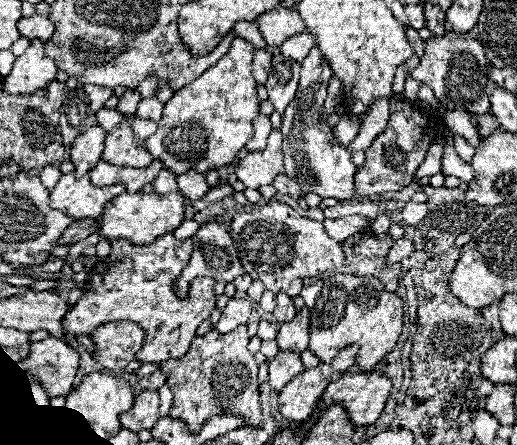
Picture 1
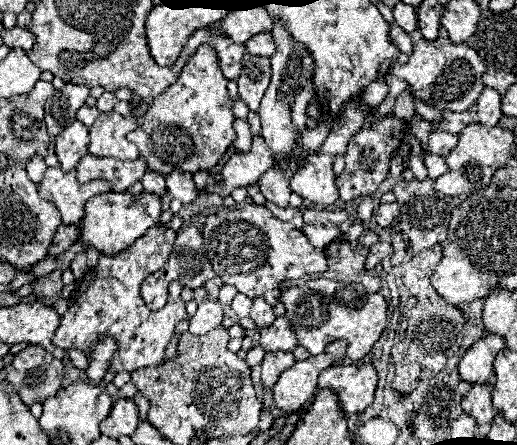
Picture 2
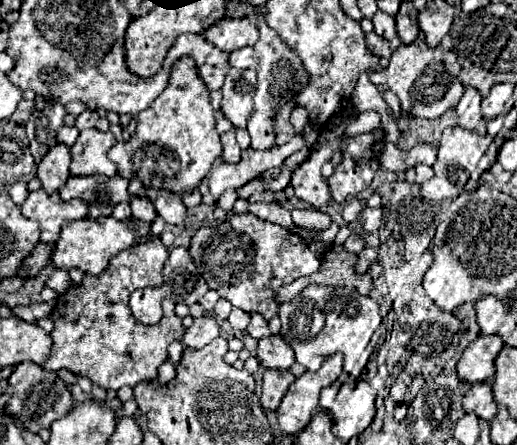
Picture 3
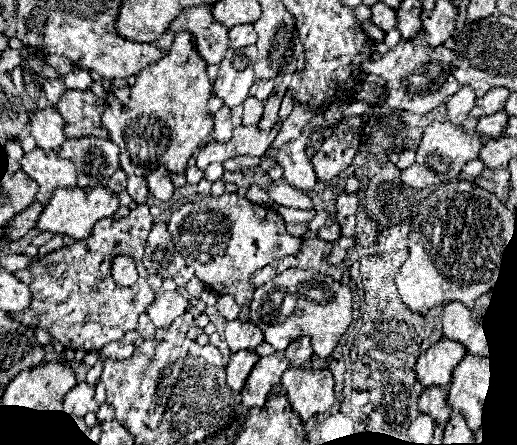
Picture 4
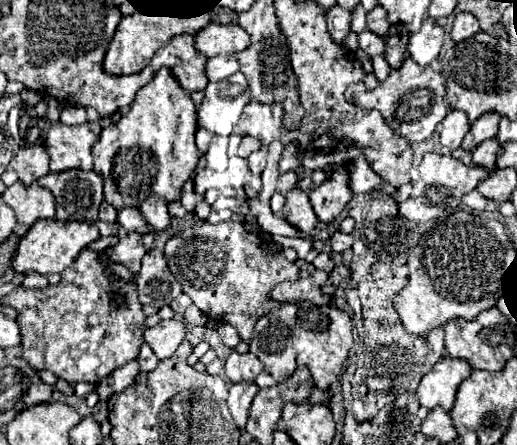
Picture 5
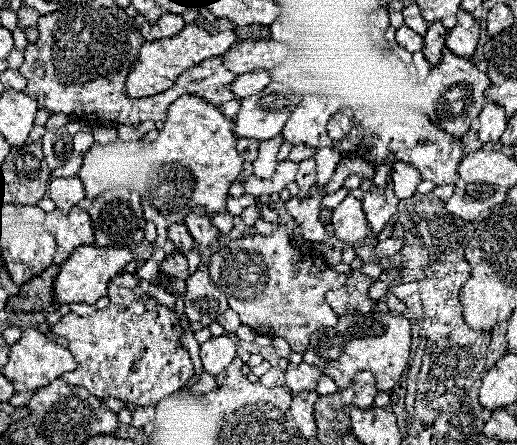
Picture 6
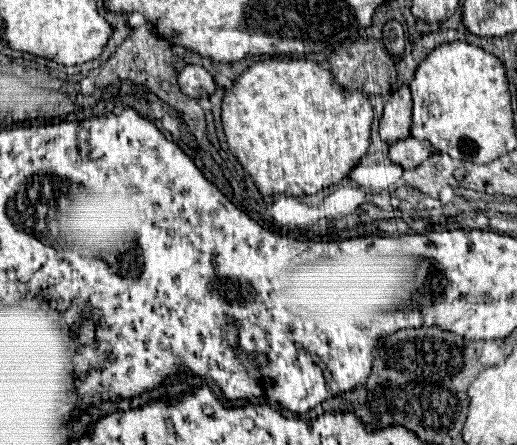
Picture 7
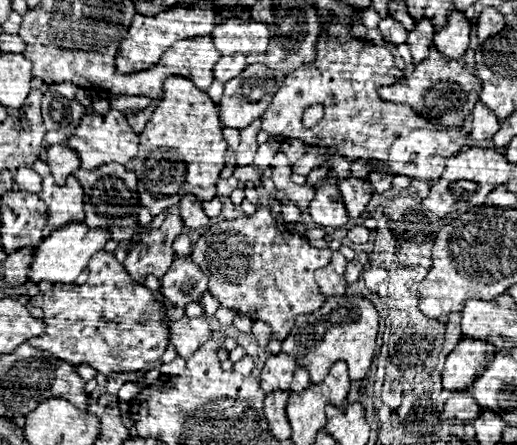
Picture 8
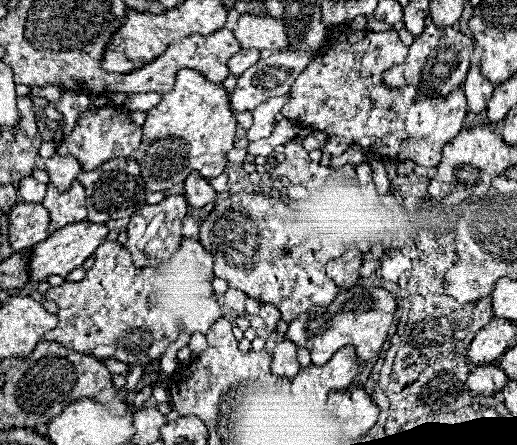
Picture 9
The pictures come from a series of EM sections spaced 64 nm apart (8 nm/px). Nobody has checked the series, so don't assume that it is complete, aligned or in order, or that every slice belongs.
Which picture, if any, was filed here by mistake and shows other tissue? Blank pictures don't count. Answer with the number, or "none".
7

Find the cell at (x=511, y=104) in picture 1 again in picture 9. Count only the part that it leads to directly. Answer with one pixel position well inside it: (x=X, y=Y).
(x=479, y=93)

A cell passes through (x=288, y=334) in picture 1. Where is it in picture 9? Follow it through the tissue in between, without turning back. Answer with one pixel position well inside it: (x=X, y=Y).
(x=286, y=361)

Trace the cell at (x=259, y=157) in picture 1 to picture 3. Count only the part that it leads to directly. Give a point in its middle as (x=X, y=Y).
(x=227, y=177)

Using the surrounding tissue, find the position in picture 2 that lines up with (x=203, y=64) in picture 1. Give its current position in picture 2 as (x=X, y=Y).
(x=175, y=67)

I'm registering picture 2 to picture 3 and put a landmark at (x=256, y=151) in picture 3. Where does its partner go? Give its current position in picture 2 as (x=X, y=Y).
(x=268, y=147)

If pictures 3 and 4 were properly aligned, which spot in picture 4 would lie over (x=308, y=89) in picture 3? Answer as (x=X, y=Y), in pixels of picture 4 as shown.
(x=302, y=65)

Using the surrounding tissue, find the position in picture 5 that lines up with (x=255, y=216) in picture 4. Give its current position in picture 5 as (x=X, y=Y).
(x=254, y=243)

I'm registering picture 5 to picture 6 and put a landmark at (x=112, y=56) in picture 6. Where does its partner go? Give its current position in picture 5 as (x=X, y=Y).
(x=85, y=35)

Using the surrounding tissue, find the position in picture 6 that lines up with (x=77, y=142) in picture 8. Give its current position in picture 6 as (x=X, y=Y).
(x=80, y=176)

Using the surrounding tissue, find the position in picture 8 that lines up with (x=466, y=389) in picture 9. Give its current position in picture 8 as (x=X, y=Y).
(x=440, y=422)

